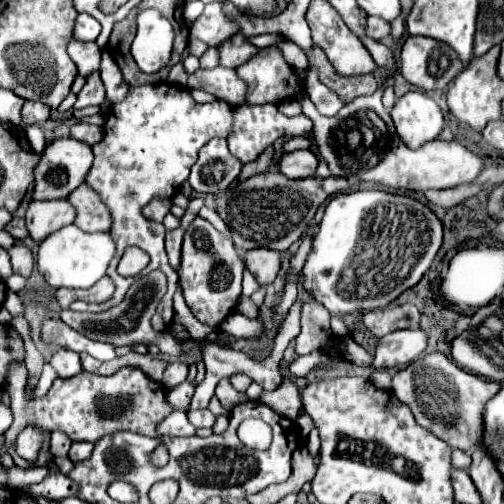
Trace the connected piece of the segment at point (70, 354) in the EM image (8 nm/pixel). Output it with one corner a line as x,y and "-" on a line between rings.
60,349
60,351
52,357
50,365
58,371
58,375
60,375
60,377
74,377
74,375
82,373
80,357
78,357
78,353
74,353
74,351

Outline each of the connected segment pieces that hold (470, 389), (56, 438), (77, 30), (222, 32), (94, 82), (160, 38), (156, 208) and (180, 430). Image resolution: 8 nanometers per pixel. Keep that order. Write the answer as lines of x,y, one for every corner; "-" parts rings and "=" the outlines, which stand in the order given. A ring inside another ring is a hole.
430,353
416,365
398,371
392,377
392,391
410,407
422,427
454,449
472,451
484,435
484,407
500,391
500,385
460,369
442,353
=
52,431
52,455
54,457
68,457
68,449
72,445
72,441
62,435
62,431
=
78,13
76,25
74,25
74,39
76,41
96,41
100,33
100,23
86,13
=
208,3
204,13
190,27
190,35
204,41
210,47
216,47
222,41
230,39
232,35
236,35
236,31
236,23
224,17
220,3
=
94,71
86,77
86,85
78,93
78,99
74,103
74,109
82,109
88,105
102,105
104,101
104,85
100,79
100,73
=
142,9
136,15
132,57
144,73
156,73
170,61
174,31
158,9
=
154,199
154,201
150,201
144,209
142,209
142,213
144,213
144,217
146,219
152,219
152,221
162,221
164,219
164,215
170,211
170,201
166,201
166,199
=
172,411
164,421
156,425
156,431
160,435
176,435
176,437
188,437
196,433
196,429
190,427
184,411

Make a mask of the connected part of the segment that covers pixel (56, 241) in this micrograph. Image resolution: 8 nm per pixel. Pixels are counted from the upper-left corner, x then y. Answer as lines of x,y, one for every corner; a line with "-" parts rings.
66,225
54,233
50,233
38,249
38,271
46,279
48,285
72,287
72,289
88,289
98,279
106,275
108,263
114,257
114,241
108,233
86,233
74,225

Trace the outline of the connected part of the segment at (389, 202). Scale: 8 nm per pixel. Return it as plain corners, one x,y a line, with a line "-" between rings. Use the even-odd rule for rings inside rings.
348,191
336,193
328,203
324,217
314,235
312,251
302,267
302,285
318,303
322,303
332,315
332,331
338,337
346,335
346,325
338,315
352,311
370,311
390,305
400,293
414,287
442,245
442,223
438,217
418,199
408,195
394,195
384,191

